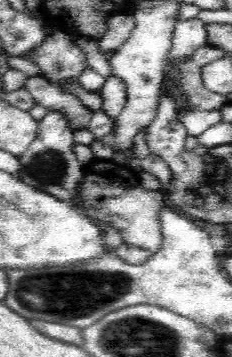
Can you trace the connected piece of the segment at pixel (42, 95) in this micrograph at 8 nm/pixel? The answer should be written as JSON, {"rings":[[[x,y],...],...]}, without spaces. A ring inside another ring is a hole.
{"rings":[[[30,77],[25,89],[30,92],[37,105],[60,114],[73,133],[85,130],[90,123],[92,114],[87,112],[79,97],[63,94],[42,77]]]}

